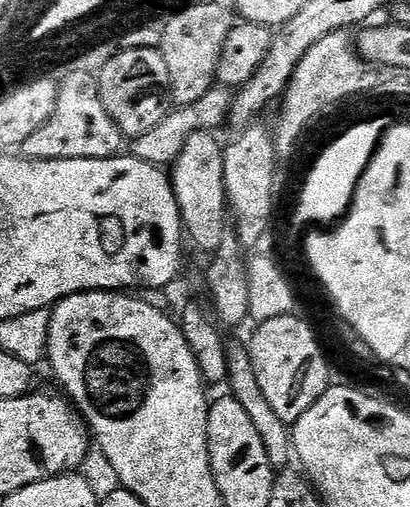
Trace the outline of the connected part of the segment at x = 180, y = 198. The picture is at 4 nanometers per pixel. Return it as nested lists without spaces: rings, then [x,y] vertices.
[[[197,130],[185,142],[185,148],[179,159],[172,168],[172,187],[175,190],[175,198],[179,204],[180,216],[183,218],[185,233],[192,241],[207,254],[213,254],[220,242],[222,242],[222,232],[228,223],[227,196],[225,194],[225,162],[224,151],[221,141],[217,141],[216,134],[211,131]]]

